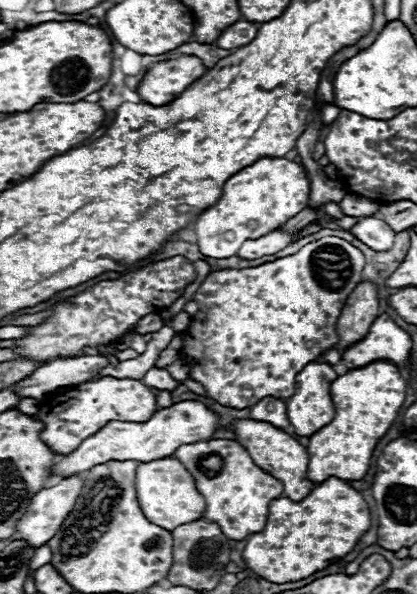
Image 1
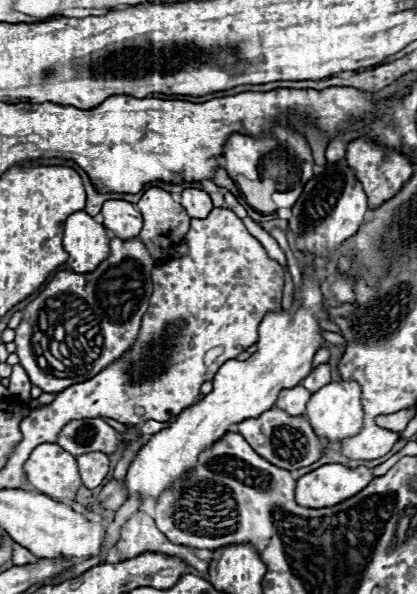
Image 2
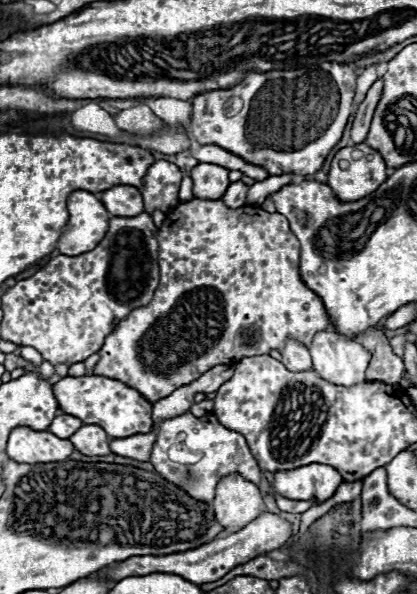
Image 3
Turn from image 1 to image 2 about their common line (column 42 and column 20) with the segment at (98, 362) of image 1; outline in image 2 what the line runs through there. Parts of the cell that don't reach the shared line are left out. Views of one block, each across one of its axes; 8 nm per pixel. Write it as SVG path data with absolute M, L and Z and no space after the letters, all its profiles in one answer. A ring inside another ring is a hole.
M20 364L12 366L12 374L10 374L10 386L8 386L10 394L28 400L30 398L30 390L32 390L32 382L28 380L28 374L24 372L24 368L20 368Z

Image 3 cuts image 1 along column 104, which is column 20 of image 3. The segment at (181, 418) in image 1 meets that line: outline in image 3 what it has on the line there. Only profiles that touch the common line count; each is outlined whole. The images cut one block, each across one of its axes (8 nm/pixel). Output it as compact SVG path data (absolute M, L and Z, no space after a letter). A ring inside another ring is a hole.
M18 426L10 432L6 454L24 464L48 464L62 462L74 452L70 440L62 440L48 430L36 432L28 426Z

